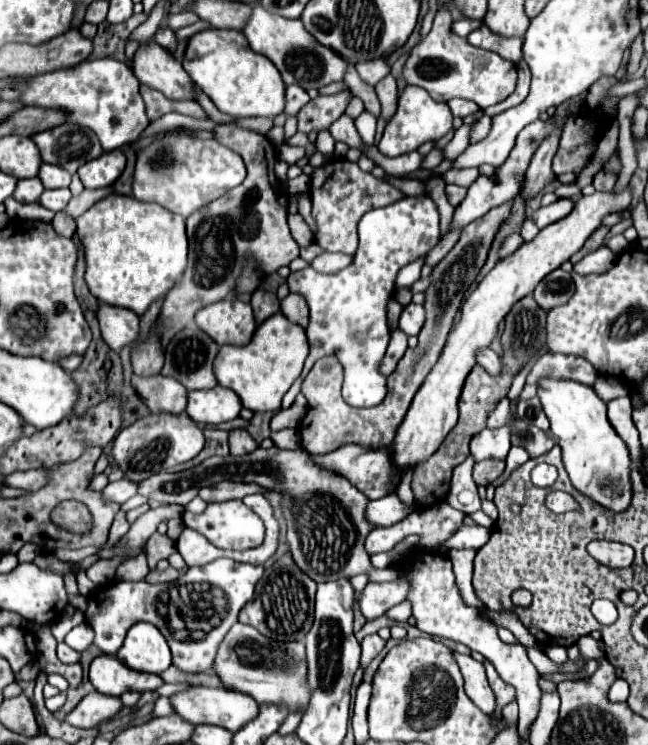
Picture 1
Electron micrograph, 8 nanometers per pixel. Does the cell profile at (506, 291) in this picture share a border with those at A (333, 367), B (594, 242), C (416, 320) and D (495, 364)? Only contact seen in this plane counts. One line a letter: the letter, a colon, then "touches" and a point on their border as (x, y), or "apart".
A: touches (421, 385)
B: touches (583, 243)
C: apart
D: touches (480, 352)

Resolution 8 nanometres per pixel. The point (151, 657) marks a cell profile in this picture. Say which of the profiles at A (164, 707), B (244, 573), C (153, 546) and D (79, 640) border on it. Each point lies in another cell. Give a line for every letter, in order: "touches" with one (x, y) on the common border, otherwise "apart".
A: apart
B: touches (159, 632)
C: apart
D: apart

